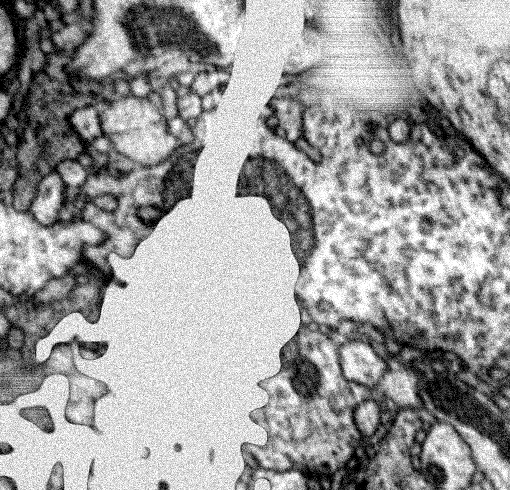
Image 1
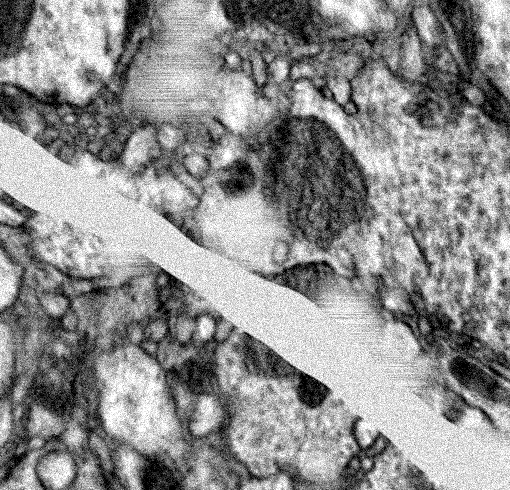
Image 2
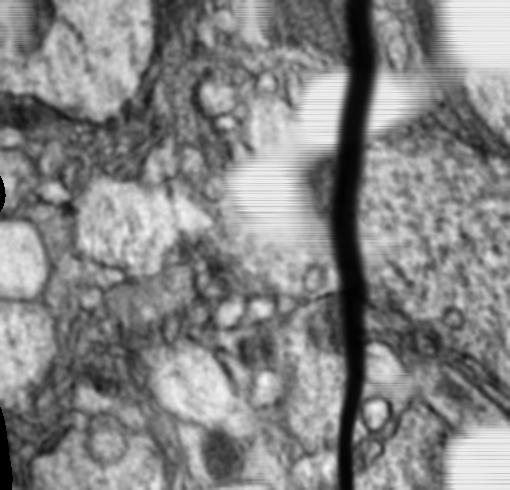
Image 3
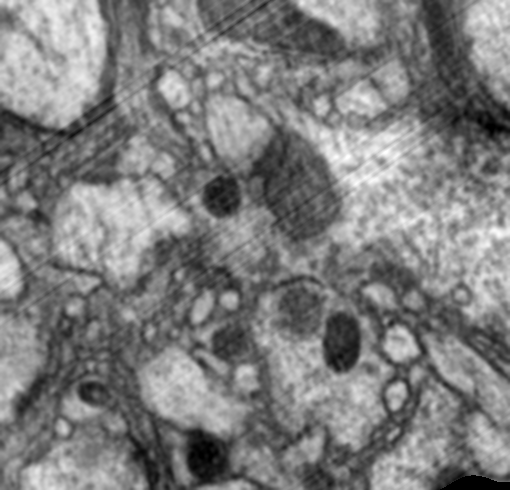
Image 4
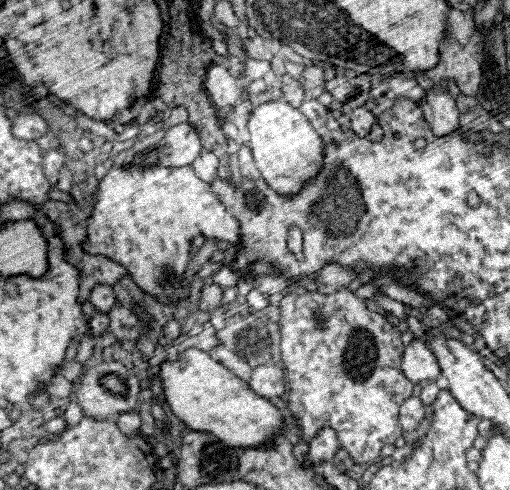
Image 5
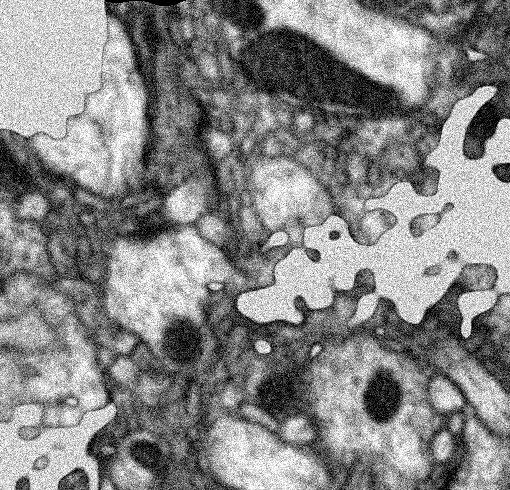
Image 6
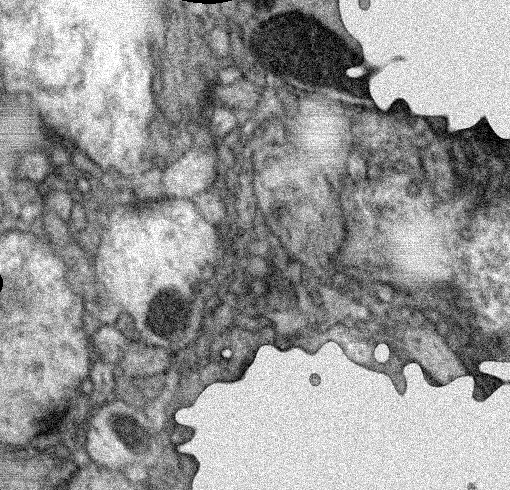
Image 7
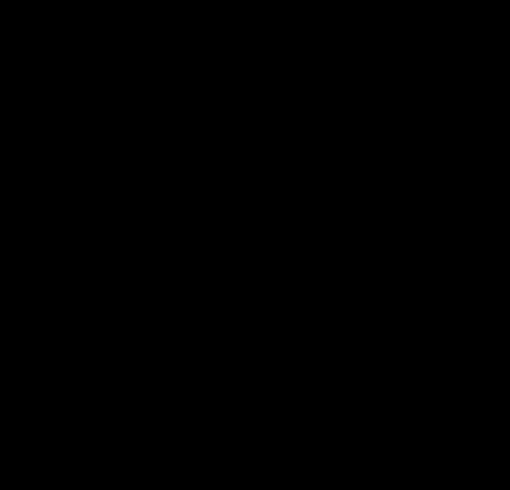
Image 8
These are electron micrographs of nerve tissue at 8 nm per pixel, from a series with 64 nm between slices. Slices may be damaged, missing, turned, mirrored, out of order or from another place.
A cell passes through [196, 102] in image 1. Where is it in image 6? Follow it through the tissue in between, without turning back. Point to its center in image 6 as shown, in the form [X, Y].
[303, 123]

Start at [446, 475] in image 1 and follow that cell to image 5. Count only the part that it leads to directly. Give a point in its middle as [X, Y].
[503, 473]

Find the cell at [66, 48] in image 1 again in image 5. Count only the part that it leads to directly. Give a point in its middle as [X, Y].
[224, 10]

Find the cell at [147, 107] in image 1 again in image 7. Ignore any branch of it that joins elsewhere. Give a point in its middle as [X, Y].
[298, 202]

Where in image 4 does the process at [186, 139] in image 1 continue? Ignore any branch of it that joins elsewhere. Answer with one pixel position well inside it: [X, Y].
[264, 102]

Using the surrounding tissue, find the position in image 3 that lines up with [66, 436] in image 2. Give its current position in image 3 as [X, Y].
[116, 409]

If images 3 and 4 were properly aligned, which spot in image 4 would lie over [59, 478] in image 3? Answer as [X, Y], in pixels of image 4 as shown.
[48, 487]

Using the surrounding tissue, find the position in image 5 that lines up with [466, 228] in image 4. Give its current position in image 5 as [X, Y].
[495, 254]

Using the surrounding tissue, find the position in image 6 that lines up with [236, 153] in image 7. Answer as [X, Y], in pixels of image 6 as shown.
[237, 174]

